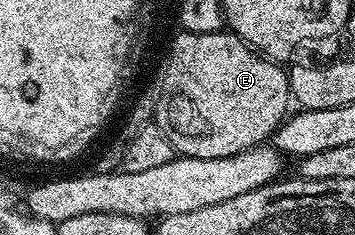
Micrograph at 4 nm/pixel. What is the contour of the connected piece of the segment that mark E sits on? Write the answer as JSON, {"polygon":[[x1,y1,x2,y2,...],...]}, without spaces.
{"polygon":[[227,29,182,33,170,40,177,53,177,61,166,73,164,98,156,113,154,122,170,137,172,147,181,156,189,155,199,159,234,157,252,147,267,144,276,134,289,114,290,92,288,71,279,62,273,61,248,46,243,39]]}

